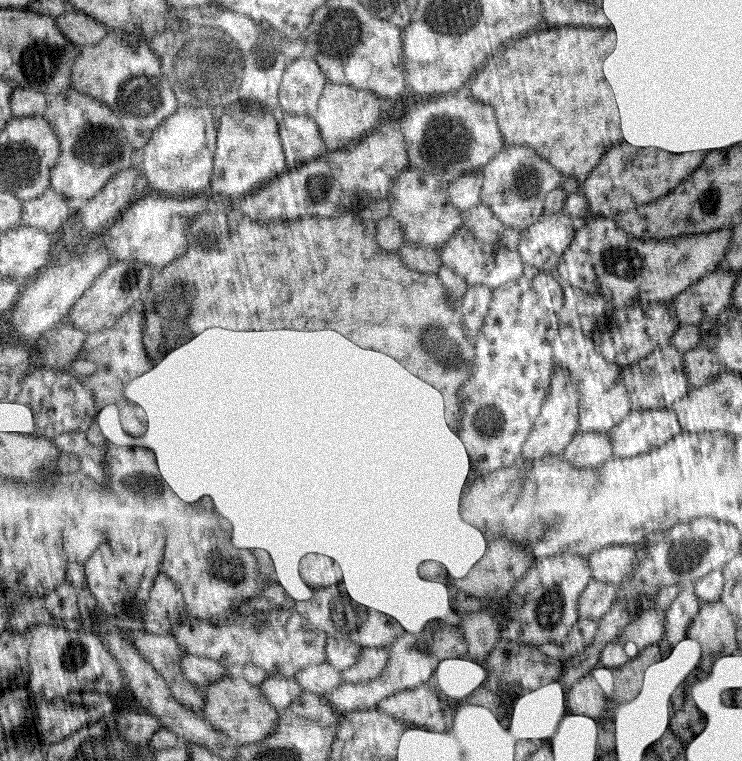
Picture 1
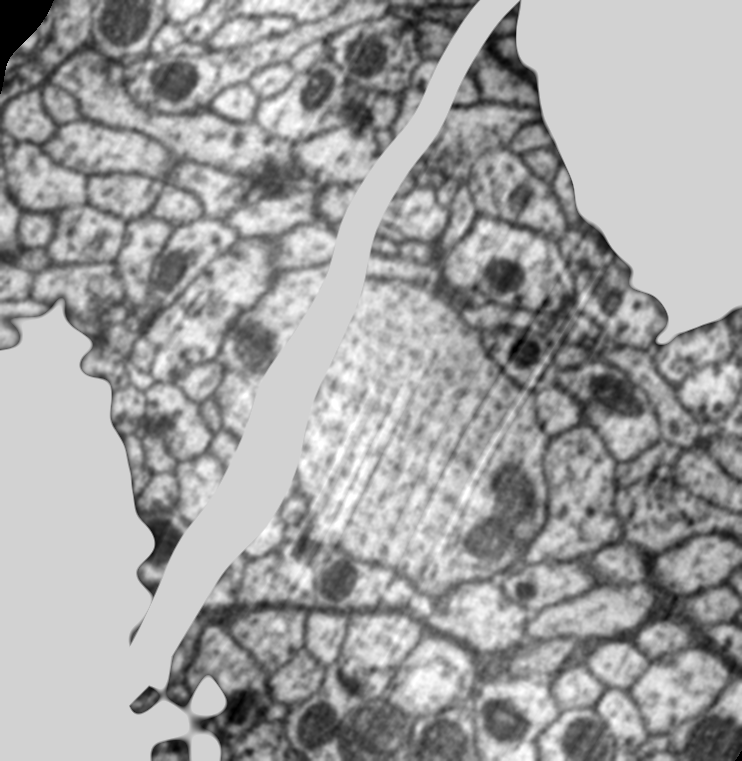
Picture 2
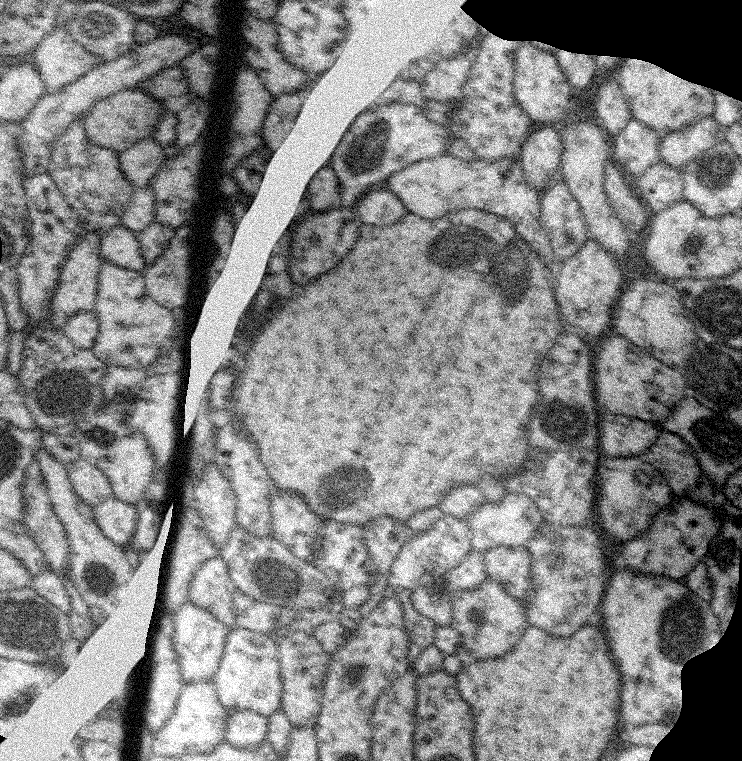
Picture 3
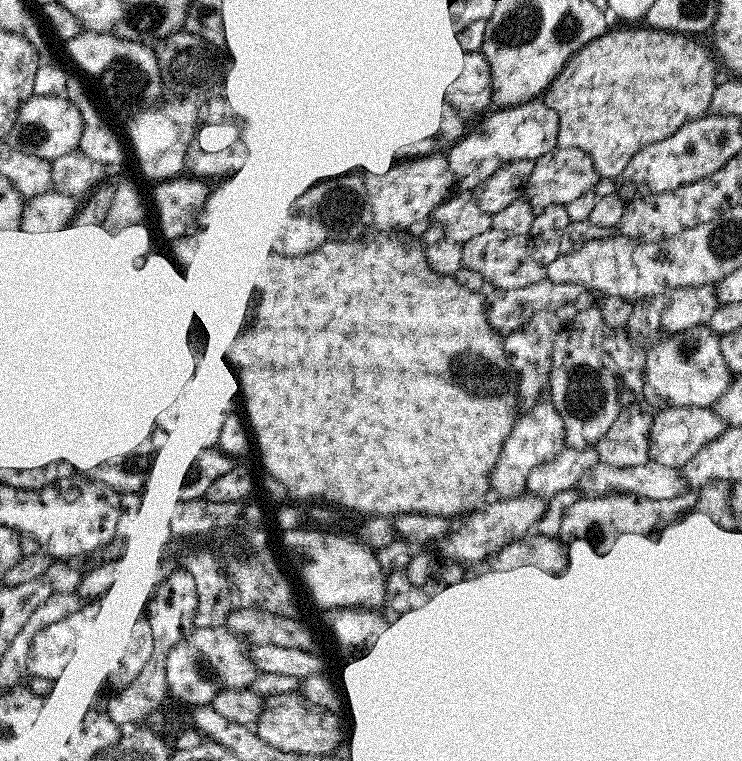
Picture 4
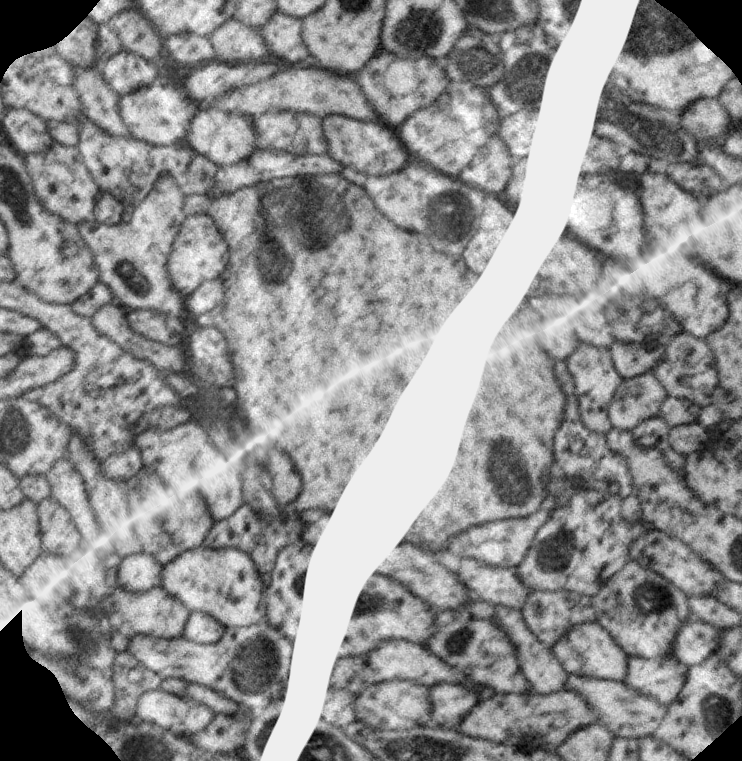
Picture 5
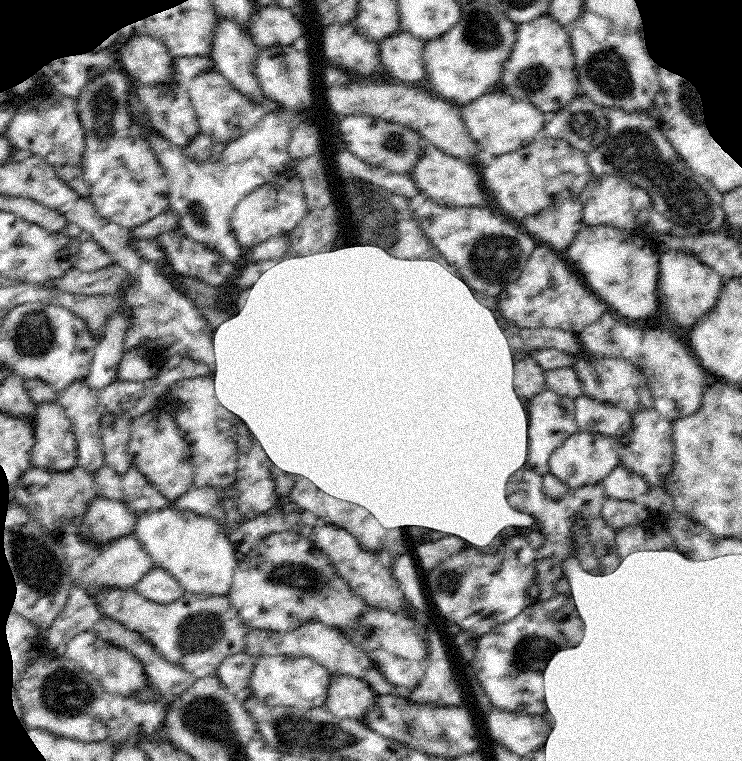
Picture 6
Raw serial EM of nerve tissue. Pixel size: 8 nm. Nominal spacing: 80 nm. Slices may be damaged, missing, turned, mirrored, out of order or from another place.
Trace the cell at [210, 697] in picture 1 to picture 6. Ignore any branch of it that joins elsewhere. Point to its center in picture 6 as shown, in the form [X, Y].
[2, 443]

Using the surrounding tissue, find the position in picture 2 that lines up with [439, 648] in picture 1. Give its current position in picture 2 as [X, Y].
[460, 124]

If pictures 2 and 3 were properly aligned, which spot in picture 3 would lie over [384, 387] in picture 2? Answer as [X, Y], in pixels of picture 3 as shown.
[361, 387]

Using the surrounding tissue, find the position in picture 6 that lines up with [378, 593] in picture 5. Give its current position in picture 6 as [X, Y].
[303, 566]

